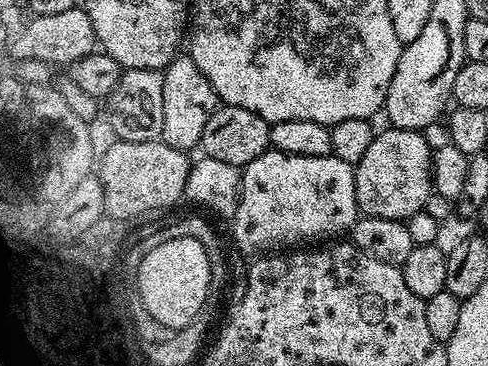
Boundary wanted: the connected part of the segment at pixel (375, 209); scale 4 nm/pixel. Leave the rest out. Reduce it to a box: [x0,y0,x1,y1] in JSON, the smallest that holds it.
[354,126,433,221]

